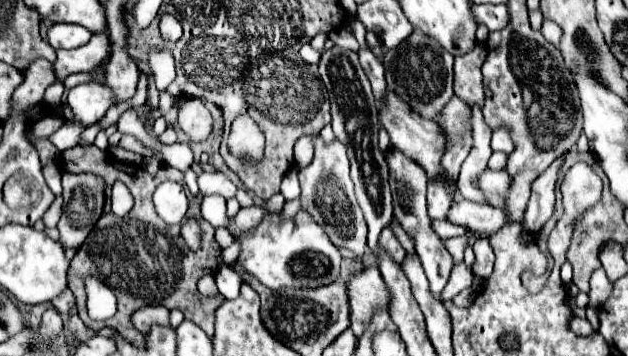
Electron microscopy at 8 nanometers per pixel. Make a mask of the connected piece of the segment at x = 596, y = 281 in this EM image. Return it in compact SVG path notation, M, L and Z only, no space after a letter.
M600 267L590 277L590 291L588 291L590 301L588 301L588 305L590 307L600 307L602 303L606 303L610 293L612 293L612 283L606 277L606 271Z

